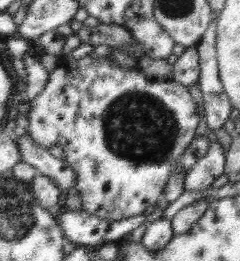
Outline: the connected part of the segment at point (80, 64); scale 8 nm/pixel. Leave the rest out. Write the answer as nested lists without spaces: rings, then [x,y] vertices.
[[[88,55],[79,60],[72,59],[65,66],[56,66],[51,71],[51,74],[47,77],[47,85],[39,93],[39,97],[31,101],[28,114],[30,125],[27,129],[27,134],[31,134],[33,140],[43,148],[50,149],[52,145],[60,145],[63,148],[65,163],[75,171],[76,182],[74,183],[74,187],[79,192],[79,197],[83,202],[81,205],[82,210],[91,216],[101,217],[103,220],[109,222],[126,220],[129,217],[143,214],[145,209],[149,209],[159,199],[159,195],[163,193],[163,187],[165,187],[167,179],[171,177],[173,165],[177,163],[177,159],[182,157],[186,149],[193,143],[193,139],[195,139],[195,131],[197,131],[197,125],[199,125],[197,105],[195,105],[193,97],[189,95],[187,88],[186,85],[181,85],[172,79],[164,80],[163,82],[153,79],[147,81],[141,73],[131,73],[131,71],[127,71],[127,68],[115,65],[109,56],[93,58]]]

